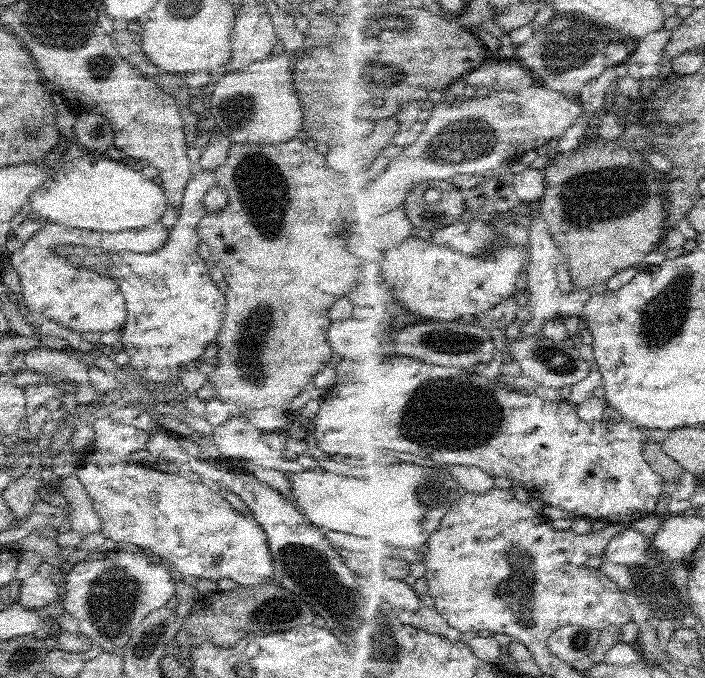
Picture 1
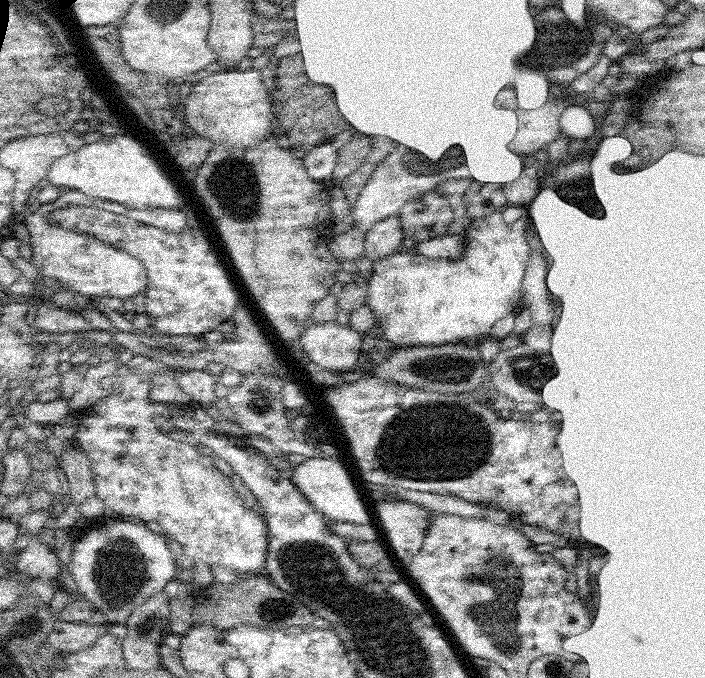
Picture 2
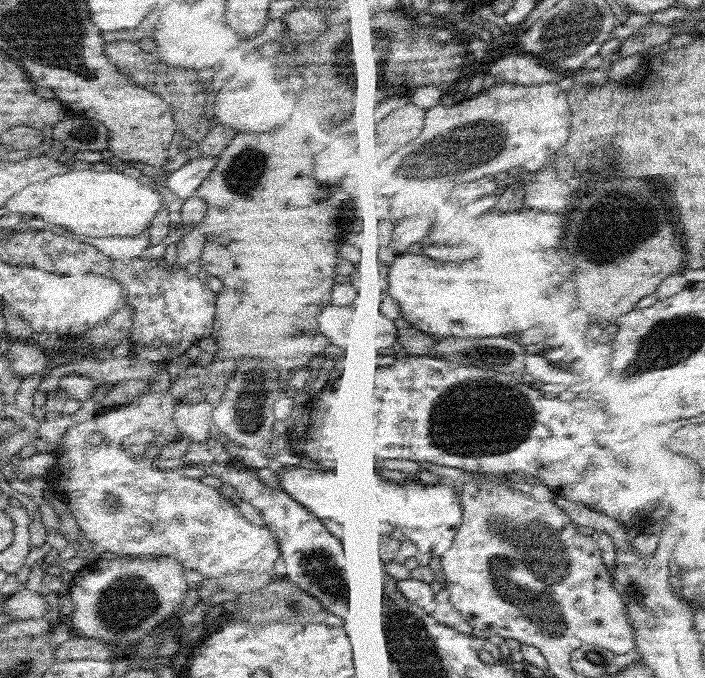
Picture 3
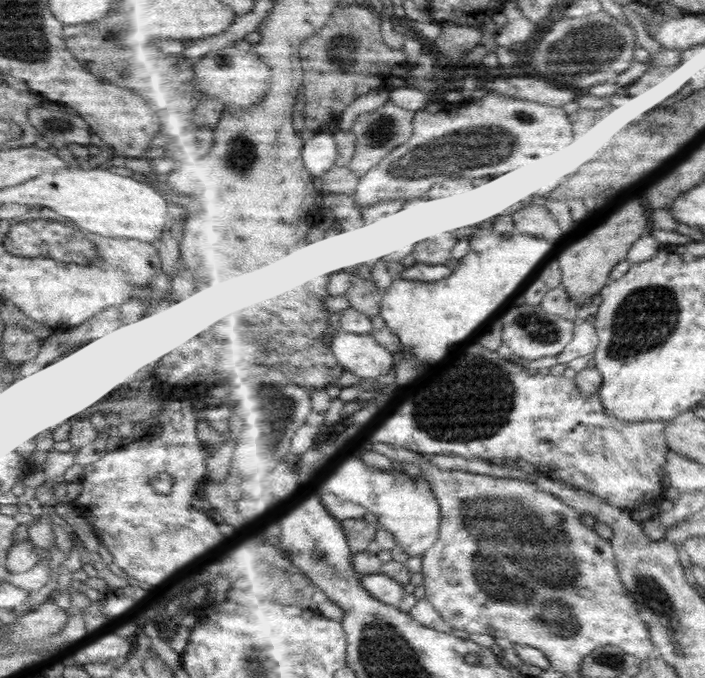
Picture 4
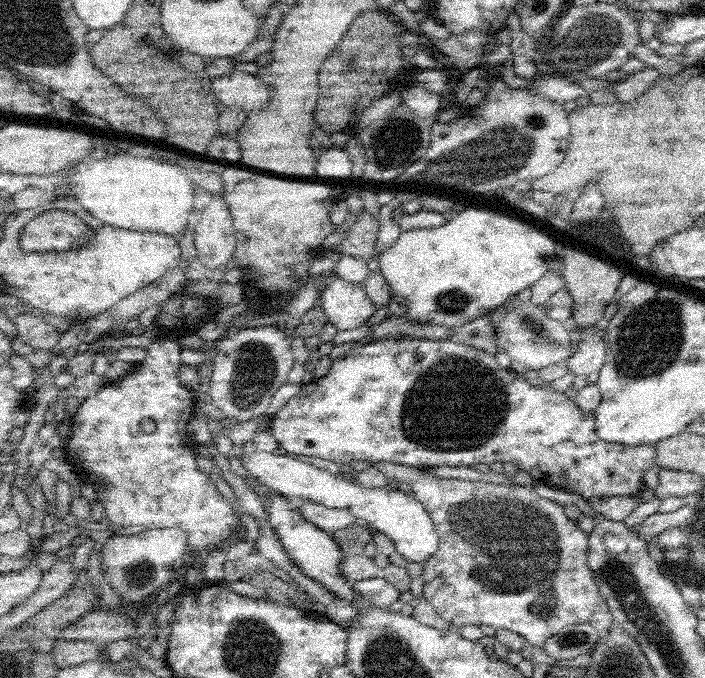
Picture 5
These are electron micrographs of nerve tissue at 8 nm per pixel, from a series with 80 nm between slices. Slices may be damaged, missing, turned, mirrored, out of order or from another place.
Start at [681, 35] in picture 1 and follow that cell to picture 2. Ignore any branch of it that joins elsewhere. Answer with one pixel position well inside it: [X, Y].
[694, 32]

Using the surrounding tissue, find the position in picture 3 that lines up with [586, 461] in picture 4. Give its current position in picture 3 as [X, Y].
[597, 475]

